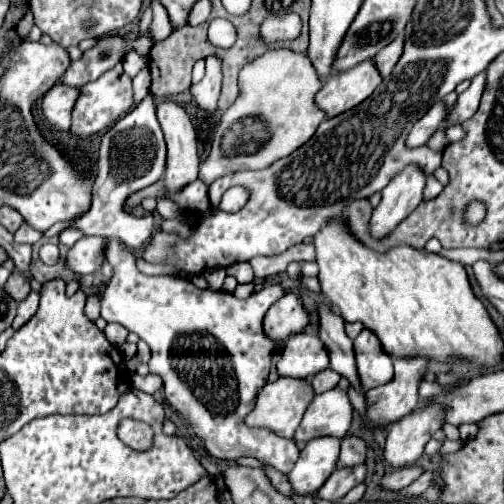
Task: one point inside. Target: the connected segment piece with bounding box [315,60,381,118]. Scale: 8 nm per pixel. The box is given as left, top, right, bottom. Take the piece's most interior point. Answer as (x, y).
(345, 90)

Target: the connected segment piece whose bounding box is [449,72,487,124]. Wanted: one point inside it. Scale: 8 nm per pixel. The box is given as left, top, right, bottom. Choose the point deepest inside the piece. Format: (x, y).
(468, 102)

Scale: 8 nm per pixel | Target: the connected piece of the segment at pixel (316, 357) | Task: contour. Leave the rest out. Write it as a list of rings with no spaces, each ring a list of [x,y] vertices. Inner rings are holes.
[[[295,334],[285,346],[277,362],[277,374],[287,378],[311,378],[329,366],[329,354],[315,334]]]

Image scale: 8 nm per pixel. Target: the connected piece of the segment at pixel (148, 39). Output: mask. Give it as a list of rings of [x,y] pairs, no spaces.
[[[147,30],[143,36],[137,36],[133,40],[133,50],[139,52],[139,54],[147,54],[151,50],[151,46],[153,46],[153,34],[151,34],[151,30]]]

